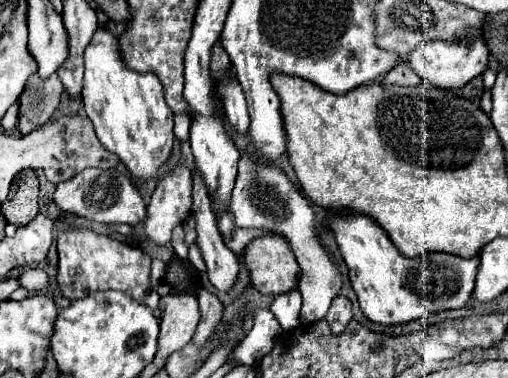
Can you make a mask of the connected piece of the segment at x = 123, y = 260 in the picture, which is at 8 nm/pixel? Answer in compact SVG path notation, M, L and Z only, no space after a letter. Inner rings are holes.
M69 227L67 231L61 231L57 237L57 253L59 253L57 281L65 297L79 299L93 291L117 289L145 303L153 311L153 315L159 317L159 295L155 289L151 289L149 283L151 257L145 255L141 248L117 241L107 235L99 235L91 229ZM145 271L147 271L147 279L145 279Z

